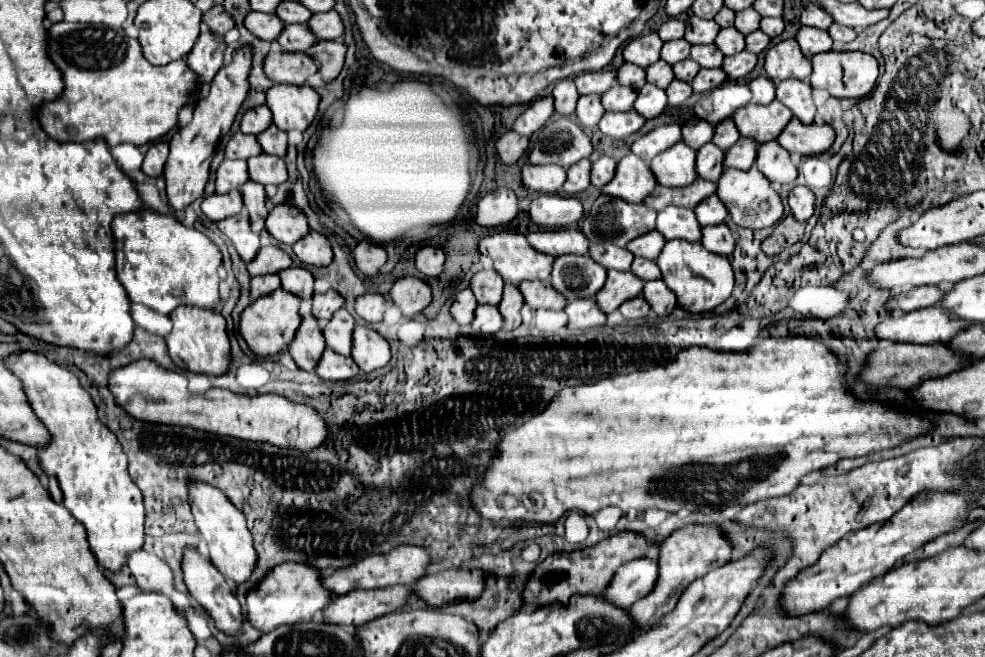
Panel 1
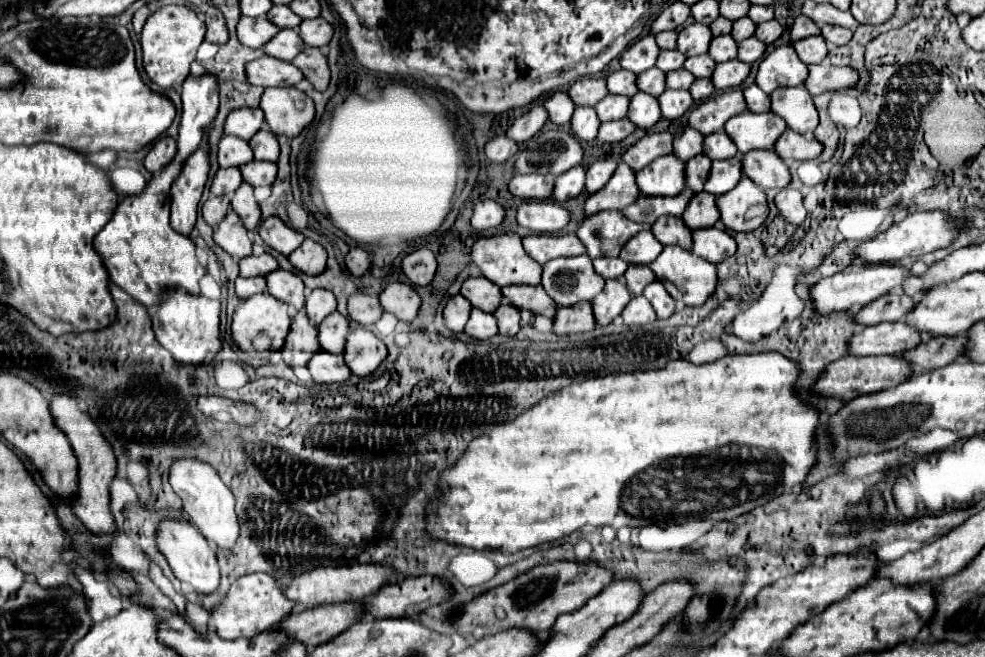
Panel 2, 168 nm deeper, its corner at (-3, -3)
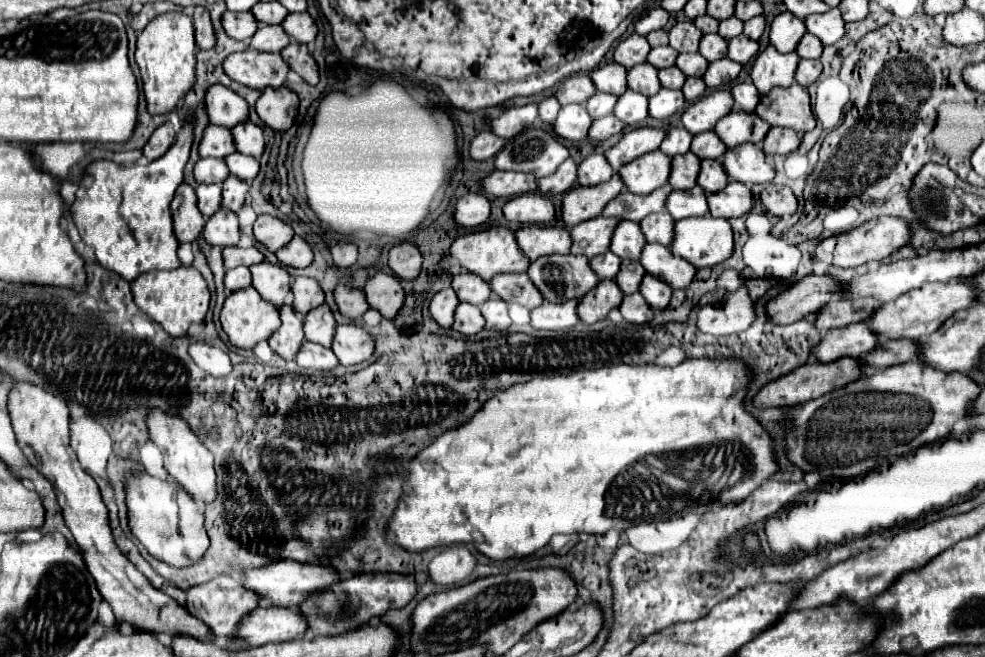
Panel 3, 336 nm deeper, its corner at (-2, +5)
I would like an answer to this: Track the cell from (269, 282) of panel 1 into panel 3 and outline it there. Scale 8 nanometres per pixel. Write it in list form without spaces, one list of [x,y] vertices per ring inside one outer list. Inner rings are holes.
[[[238,266],[234,270],[228,270],[224,276],[224,288],[226,292],[236,292],[242,288],[248,288],[252,284],[252,274],[246,266]]]

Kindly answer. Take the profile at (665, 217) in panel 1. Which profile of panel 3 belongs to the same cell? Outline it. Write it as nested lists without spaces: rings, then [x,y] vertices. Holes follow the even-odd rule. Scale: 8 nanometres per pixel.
[[[666,210],[646,216],[640,222],[640,228],[642,228],[642,234],[644,234],[648,244],[654,244],[654,242],[658,242],[662,246],[670,246],[672,244],[674,220],[672,220],[672,216]]]

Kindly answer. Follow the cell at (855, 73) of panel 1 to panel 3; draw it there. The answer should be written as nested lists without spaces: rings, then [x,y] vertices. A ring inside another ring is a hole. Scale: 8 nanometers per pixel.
[[[800,60],[800,62],[798,62],[798,70],[796,70],[794,80],[796,80],[800,86],[808,88],[810,84],[814,84],[814,82],[818,80],[820,72],[822,72],[820,60]]]

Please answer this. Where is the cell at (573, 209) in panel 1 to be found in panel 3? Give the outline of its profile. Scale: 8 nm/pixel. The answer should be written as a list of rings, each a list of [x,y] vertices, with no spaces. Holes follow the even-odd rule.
[[[522,194],[510,198],[504,208],[504,218],[518,224],[548,224],[554,218],[554,204],[540,194]]]

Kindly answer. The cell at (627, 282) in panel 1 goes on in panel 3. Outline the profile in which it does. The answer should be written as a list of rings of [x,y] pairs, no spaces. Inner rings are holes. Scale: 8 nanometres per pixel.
[[[602,280],[598,282],[598,288],[594,292],[588,292],[578,302],[578,316],[584,324],[600,322],[608,316],[612,308],[618,308],[622,302],[622,292],[614,280]]]

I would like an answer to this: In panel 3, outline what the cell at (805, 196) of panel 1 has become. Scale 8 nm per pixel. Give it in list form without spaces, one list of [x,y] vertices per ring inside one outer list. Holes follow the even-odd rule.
[[[768,184],[762,192],[760,192],[760,200],[766,206],[766,210],[778,218],[782,216],[790,216],[796,212],[798,208],[798,200],[792,194],[792,190],[788,186],[778,186],[778,184]]]

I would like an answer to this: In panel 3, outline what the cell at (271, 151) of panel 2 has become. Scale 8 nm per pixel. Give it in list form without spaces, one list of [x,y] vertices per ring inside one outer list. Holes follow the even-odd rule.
[[[246,120],[238,126],[234,126],[232,130],[232,136],[234,136],[234,146],[240,154],[246,154],[246,156],[256,156],[260,160],[262,152],[264,152],[264,134],[262,134],[262,128],[256,126],[254,122]]]

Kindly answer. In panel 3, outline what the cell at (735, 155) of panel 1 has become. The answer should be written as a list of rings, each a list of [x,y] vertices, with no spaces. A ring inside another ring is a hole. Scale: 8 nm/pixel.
[[[702,160],[700,174],[698,174],[698,186],[706,194],[710,194],[710,192],[718,192],[726,184],[728,184],[728,180],[726,180],[724,168],[716,160]]]

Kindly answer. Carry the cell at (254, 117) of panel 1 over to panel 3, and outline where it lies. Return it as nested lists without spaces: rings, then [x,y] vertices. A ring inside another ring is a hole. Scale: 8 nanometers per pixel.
[[[216,84],[206,92],[206,112],[210,124],[234,128],[240,122],[248,120],[248,104],[230,88]]]

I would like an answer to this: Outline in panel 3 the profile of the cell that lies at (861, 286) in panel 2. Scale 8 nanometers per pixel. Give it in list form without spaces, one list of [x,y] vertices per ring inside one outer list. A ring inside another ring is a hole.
[[[808,274],[798,280],[794,286],[786,288],[784,292],[772,296],[764,308],[774,324],[792,324],[798,320],[812,318],[818,308],[822,308],[832,294],[832,280],[826,276]]]

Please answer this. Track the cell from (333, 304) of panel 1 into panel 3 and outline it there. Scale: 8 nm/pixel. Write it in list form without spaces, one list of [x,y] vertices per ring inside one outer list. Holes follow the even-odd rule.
[[[294,278],[292,282],[292,294],[294,294],[294,310],[306,316],[312,308],[324,304],[324,292],[320,290],[318,282],[314,278]]]

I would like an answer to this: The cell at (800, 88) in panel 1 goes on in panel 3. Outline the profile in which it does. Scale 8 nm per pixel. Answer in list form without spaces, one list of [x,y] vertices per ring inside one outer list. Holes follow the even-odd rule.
[[[792,84],[788,88],[774,88],[770,94],[760,98],[754,112],[772,126],[792,128],[802,134],[816,126],[808,92],[800,84]]]

